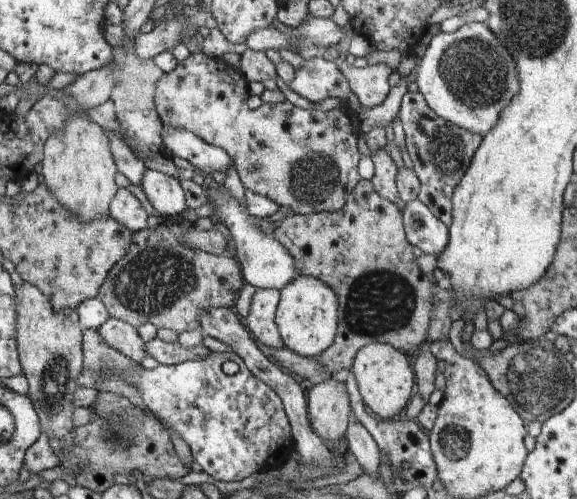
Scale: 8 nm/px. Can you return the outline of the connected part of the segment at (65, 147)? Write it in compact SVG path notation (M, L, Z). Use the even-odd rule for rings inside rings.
M72 114L66 120L64 132L58 136L50 136L45 144L45 159L42 160L43 183L50 196L72 216L76 216L82 224L90 224L96 218L108 218L110 203L117 195L118 186L114 182L116 176L115 160L108 150L108 138L102 128L80 114Z

